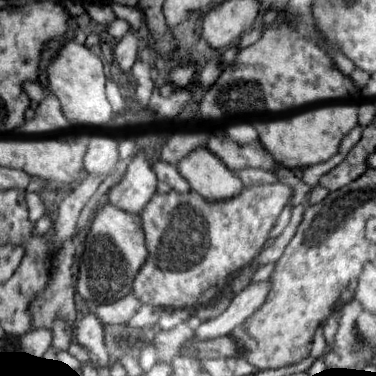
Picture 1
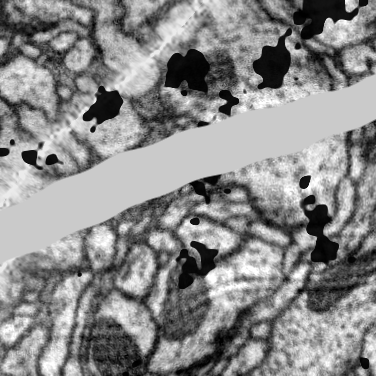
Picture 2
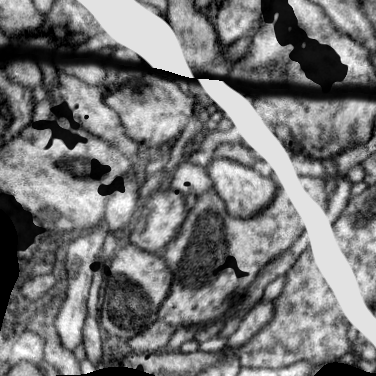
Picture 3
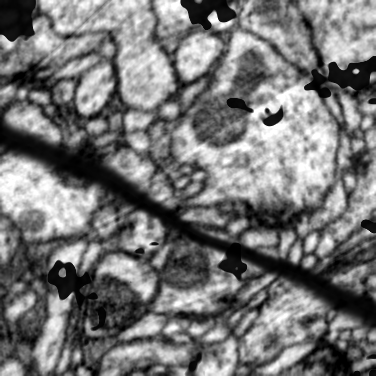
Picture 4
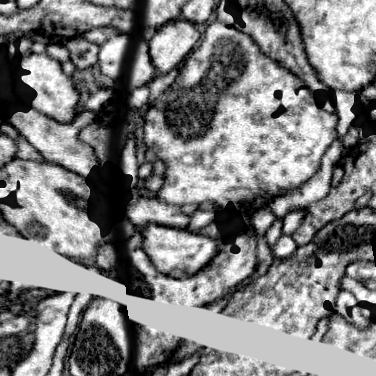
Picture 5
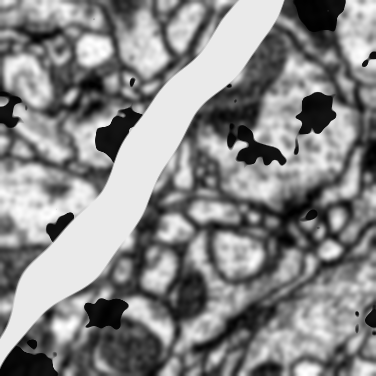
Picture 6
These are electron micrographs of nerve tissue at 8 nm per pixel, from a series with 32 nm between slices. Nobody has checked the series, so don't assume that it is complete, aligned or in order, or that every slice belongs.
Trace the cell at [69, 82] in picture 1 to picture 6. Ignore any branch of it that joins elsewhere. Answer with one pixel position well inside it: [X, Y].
[23, 75]

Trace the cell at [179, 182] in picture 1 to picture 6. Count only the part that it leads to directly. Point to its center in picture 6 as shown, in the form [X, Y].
[174, 229]

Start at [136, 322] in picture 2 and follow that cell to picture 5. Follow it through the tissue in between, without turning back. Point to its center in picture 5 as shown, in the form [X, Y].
[108, 336]

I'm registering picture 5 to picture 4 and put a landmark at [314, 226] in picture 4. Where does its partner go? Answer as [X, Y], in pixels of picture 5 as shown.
[291, 212]

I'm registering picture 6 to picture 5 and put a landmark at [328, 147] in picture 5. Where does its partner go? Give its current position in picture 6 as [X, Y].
[354, 143]

